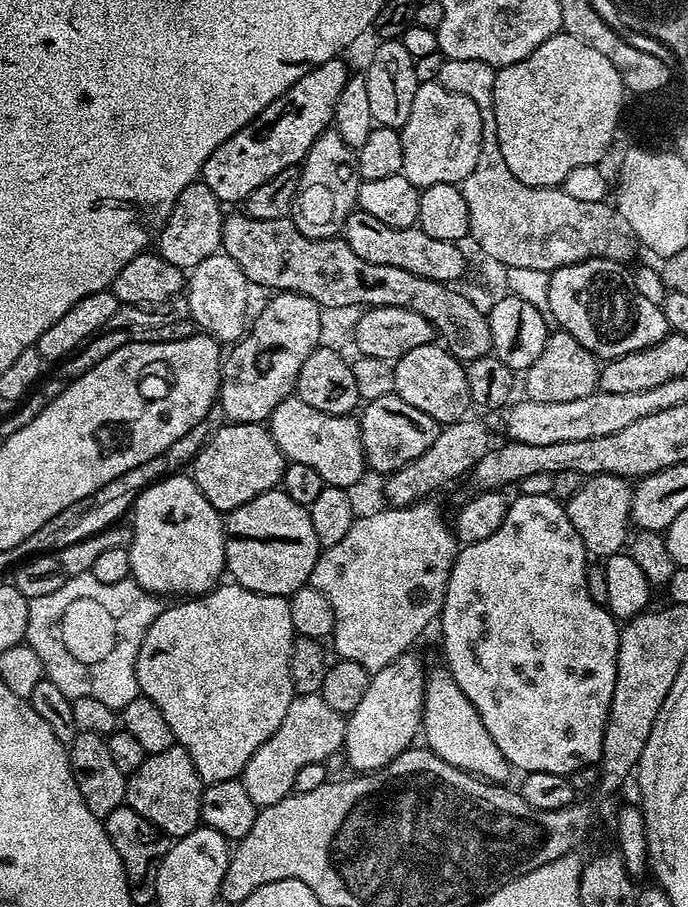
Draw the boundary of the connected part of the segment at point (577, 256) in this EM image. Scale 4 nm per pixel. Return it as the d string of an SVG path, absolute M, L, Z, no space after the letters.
M454 58L453 60L445 59L438 77L438 82L442 86L446 86L446 90L454 90L458 94L466 94L466 98L470 98L470 102L474 102L474 106L478 106L478 114L482 114L482 146L478 154L478 162L474 162L474 170L470 170L470 174L466 174L464 183L459 185L460 192L466 198L466 210L470 210L470 226L468 230L471 239L476 239L477 246L492 259L490 261L503 266L505 269L513 268L514 266L526 266L529 270L542 270L551 274L557 268L567 264L577 264L583 260L593 260L594 258L613 260L616 264L623 265L625 263L624 260L630 259L635 254L636 248L638 249L638 241L634 230L630 228L630 223L626 222L626 219L623 218L615 206L604 200L599 200L598 202L578 202L578 198L570 198L570 194L566 194L563 187L535 188L534 186L526 186L522 182L518 182L518 178L514 178L514 174L510 174L510 166L506 166L506 158L502 158L502 150L498 146L498 138L496 137L496 119L494 118L494 78L496 73L497 69L486 62L478 62L474 58Z

